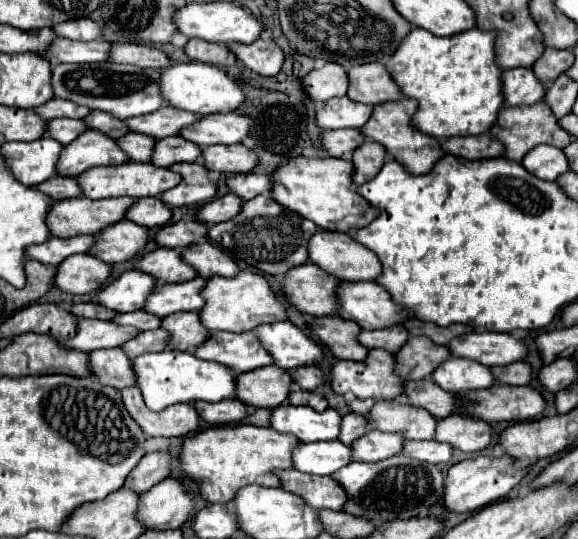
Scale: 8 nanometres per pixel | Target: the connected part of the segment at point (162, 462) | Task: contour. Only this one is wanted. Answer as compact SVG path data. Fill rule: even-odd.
M167 449L147 453L141 459L141 463L129 473L129 477L125 481L125 487L133 489L137 493L145 493L153 485L157 485L159 481L167 479L169 469L171 469L171 453Z

